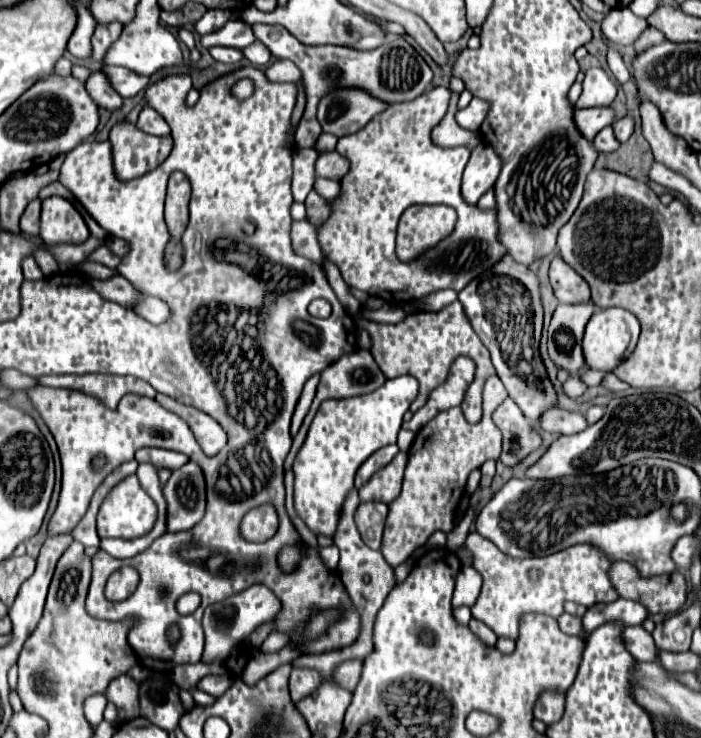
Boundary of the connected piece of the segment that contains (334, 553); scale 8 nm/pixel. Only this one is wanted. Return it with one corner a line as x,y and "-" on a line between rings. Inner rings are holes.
336,545
326,547
326,549
320,549
320,559
322,559
322,563
330,571
336,571
336,565
338,565
338,549
336,549

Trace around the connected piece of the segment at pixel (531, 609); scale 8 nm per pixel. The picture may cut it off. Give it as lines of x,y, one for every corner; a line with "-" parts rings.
472,531
466,537
464,545
454,553
460,561
470,555
472,567
482,575
484,583
478,601
472,605
472,617
486,623
498,637
508,637
516,641
520,619
526,613
544,613
558,619
564,613
566,601
592,607
598,603
612,603
620,599
608,575
614,561
596,545
572,545
548,557
514,559
504,555
492,541

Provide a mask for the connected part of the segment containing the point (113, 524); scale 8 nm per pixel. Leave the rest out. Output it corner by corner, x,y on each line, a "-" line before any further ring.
133,474
120,481
104,499
97,515
97,532
100,539
136,539
148,535
156,523
156,503
144,493
138,477

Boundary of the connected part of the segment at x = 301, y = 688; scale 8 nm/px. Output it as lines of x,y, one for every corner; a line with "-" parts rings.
292,669
290,675
290,695
294,701
310,695
320,683
320,677
314,669

